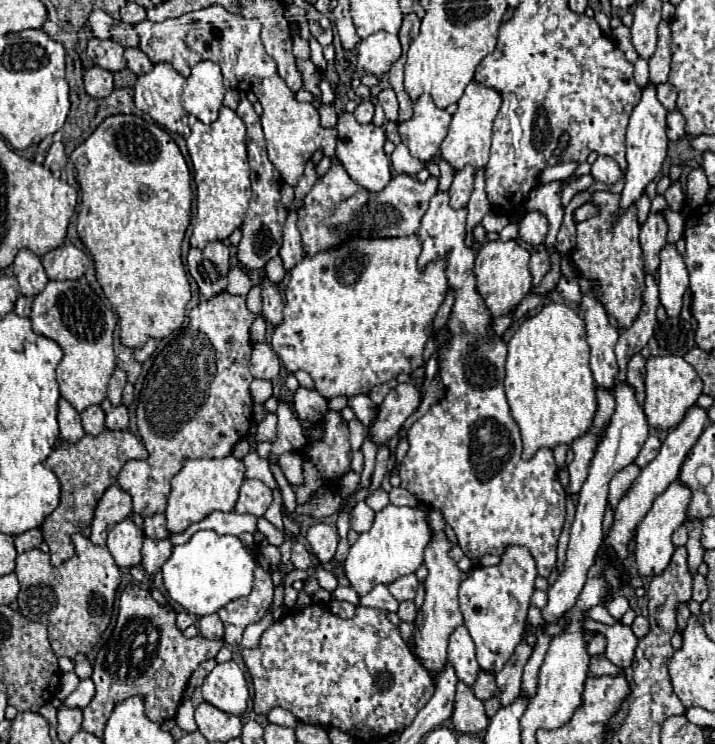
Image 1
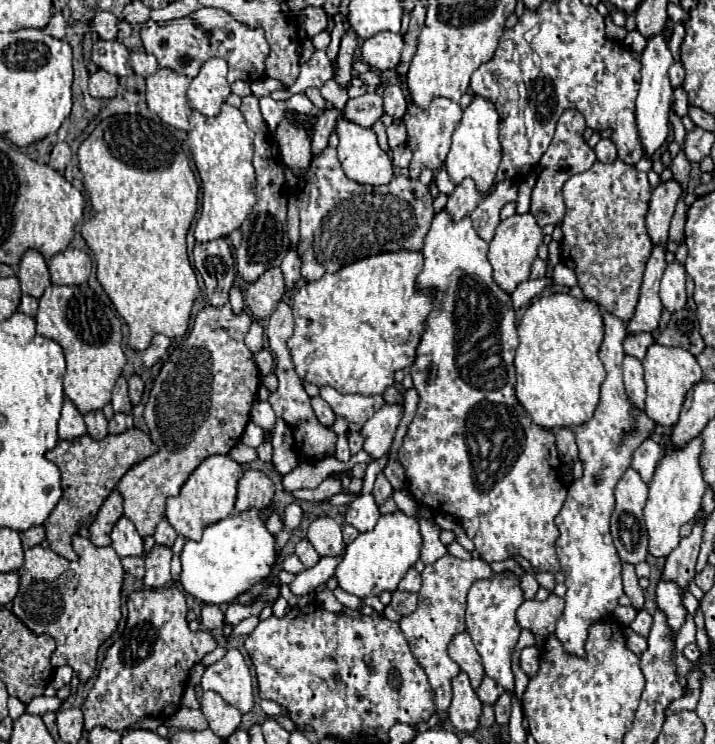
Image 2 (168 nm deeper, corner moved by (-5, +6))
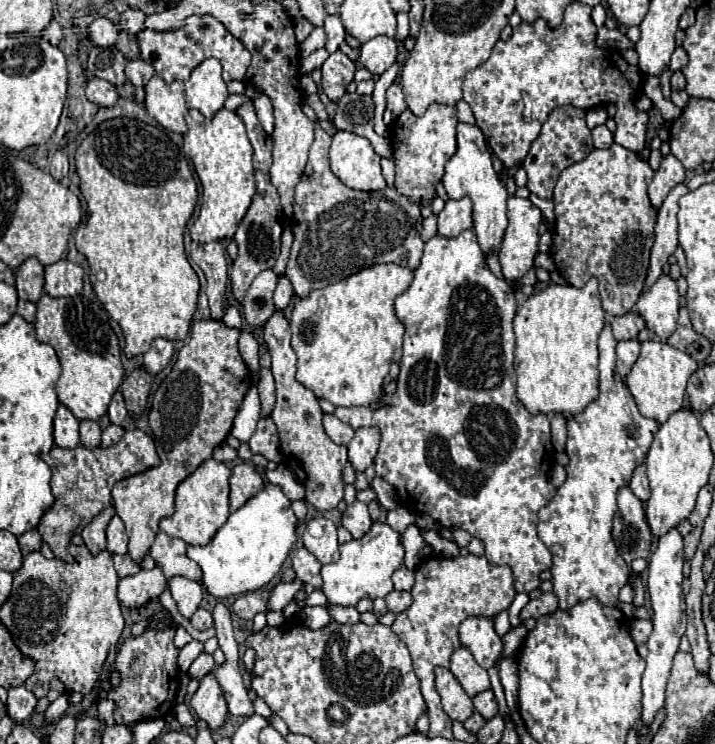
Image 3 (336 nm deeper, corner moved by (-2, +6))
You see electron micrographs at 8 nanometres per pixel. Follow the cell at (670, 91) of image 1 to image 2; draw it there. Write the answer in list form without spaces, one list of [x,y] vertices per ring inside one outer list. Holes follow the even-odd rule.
[[[674,62],[670,66],[670,82],[672,82],[674,88],[678,88],[684,82],[684,66],[682,66],[682,62]]]

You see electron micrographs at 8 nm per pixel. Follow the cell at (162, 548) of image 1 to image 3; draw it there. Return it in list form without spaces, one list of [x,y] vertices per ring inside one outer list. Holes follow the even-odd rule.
[[[159,566],[151,570],[141,570],[135,576],[127,576],[119,580],[119,602],[129,608],[139,608],[151,598],[161,596],[167,586],[167,578]]]

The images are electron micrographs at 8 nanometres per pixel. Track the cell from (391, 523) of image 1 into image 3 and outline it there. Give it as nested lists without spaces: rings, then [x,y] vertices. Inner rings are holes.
[[[375,522],[371,530],[357,540],[345,542],[339,546],[339,560],[325,564],[321,568],[323,578],[323,592],[329,600],[329,604],[341,604],[341,606],[355,606],[361,598],[385,598],[389,592],[393,592],[391,576],[397,568],[403,566],[405,548],[401,542],[401,534],[393,530],[389,524]]]

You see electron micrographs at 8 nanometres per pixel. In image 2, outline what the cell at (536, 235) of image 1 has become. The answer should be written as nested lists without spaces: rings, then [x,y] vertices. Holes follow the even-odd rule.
[[[566,110],[558,118],[558,122],[556,122],[554,138],[552,138],[548,150],[542,154],[542,158],[538,162],[542,166],[542,170],[540,170],[538,180],[536,180],[536,186],[532,190],[530,212],[536,216],[536,220],[538,220],[540,226],[560,224],[562,222],[564,212],[566,212],[564,200],[562,200],[562,186],[564,186],[564,182],[570,176],[588,170],[594,164],[594,160],[596,160],[594,150],[584,140],[584,130],[586,130],[586,120],[584,120],[584,116],[578,110]]]

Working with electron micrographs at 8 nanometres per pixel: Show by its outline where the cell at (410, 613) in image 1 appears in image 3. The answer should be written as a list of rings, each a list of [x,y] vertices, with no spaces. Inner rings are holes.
[[[393,590],[391,594],[385,596],[385,602],[387,602],[387,610],[393,612],[393,614],[399,614],[403,610],[407,610],[413,602],[411,594],[409,592],[399,592],[399,590]]]

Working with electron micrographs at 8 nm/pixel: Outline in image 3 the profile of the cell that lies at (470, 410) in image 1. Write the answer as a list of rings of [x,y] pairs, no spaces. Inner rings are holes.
[[[463,230],[455,238],[445,238],[445,236],[435,234],[433,238],[429,238],[425,242],[425,252],[421,256],[419,268],[415,270],[415,278],[413,278],[411,286],[395,300],[395,312],[405,324],[403,356],[399,362],[400,373],[396,380],[397,392],[387,396],[387,406],[383,406],[381,410],[373,412],[373,410],[363,408],[363,406],[359,406],[359,408],[355,408],[355,406],[351,406],[351,408],[337,406],[335,416],[341,422],[349,424],[353,430],[363,428],[363,426],[377,426],[381,430],[381,446],[379,446],[379,454],[375,458],[375,470],[381,478],[385,478],[389,484],[393,484],[393,488],[397,492],[397,502],[403,508],[407,508],[415,514],[429,514],[435,522],[439,522],[439,526],[467,530],[473,538],[479,538],[485,544],[485,558],[487,558],[489,564],[493,564],[493,566],[497,566],[497,564],[511,566],[511,570],[515,574],[515,590],[517,592],[531,592],[531,590],[539,588],[539,584],[541,584],[539,574],[545,572],[545,570],[551,570],[551,566],[553,566],[553,558],[551,558],[549,548],[537,536],[537,522],[539,522],[537,512],[551,502],[557,488],[549,480],[549,472],[551,472],[551,466],[553,466],[553,445],[551,430],[549,430],[549,418],[545,414],[537,414],[537,416],[529,414],[527,408],[515,396],[515,370],[513,370],[513,350],[515,350],[513,316],[515,316],[515,310],[517,310],[517,306],[515,306],[513,288],[489,270],[473,230]]]

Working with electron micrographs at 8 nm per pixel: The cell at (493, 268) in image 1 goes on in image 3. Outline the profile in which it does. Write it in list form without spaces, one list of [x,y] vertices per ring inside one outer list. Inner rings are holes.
[[[511,196],[507,200],[507,220],[509,220],[509,226],[507,226],[503,242],[499,246],[499,262],[501,262],[505,280],[515,282],[533,266],[533,258],[537,254],[537,242],[539,242],[537,228],[541,224],[541,210],[537,206],[533,206],[531,200]]]

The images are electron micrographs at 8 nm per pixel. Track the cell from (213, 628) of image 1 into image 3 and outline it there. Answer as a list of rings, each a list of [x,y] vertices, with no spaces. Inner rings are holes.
[[[197,608],[197,612],[191,616],[191,626],[197,630],[207,630],[213,626],[213,616],[205,608]]]

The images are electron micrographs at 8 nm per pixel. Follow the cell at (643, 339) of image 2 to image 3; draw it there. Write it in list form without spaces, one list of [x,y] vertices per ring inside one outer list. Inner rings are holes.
[[[629,312],[625,316],[611,318],[611,326],[615,340],[637,340],[637,334],[645,328],[645,320],[635,312]]]

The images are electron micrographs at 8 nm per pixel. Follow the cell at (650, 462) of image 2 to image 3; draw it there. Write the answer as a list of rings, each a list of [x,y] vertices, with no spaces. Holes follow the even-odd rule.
[[[639,464],[633,470],[633,478],[631,478],[629,486],[631,486],[631,490],[635,492],[637,498],[647,502],[647,498],[649,498],[649,480],[647,480],[647,472],[645,472],[645,464]]]

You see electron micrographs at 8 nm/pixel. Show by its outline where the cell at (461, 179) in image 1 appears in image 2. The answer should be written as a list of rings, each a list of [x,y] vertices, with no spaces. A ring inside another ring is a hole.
[[[466,178],[464,182],[460,182],[456,186],[456,190],[448,196],[448,204],[446,204],[446,210],[448,210],[448,216],[452,218],[452,222],[458,222],[466,216],[470,216],[476,206],[480,204],[482,196],[480,192],[476,190],[474,182],[470,178]]]

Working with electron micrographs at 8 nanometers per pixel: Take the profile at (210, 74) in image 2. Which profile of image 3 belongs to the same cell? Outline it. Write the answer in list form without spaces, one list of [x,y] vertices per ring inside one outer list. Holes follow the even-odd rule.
[[[207,58],[191,72],[189,80],[185,82],[187,106],[199,110],[205,118],[213,118],[213,114],[223,108],[227,96],[229,92],[225,80],[221,78],[221,64],[217,58]]]

